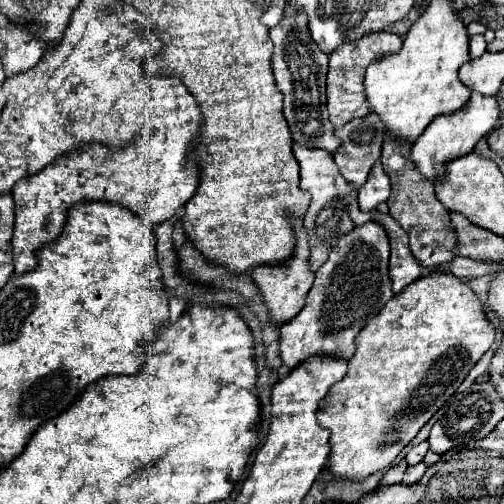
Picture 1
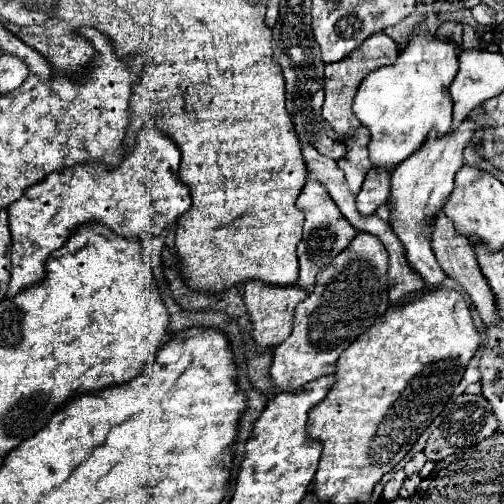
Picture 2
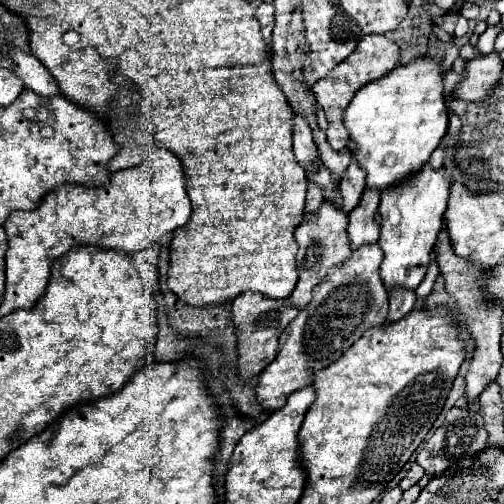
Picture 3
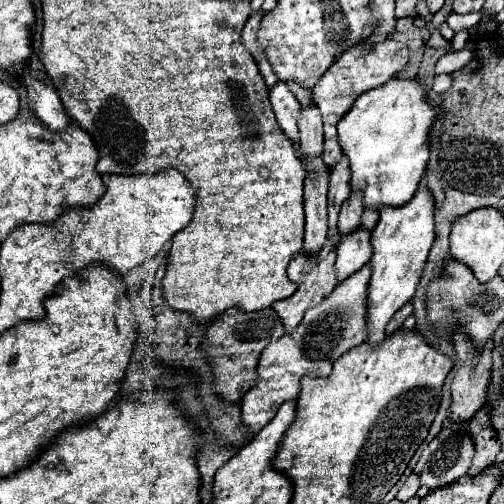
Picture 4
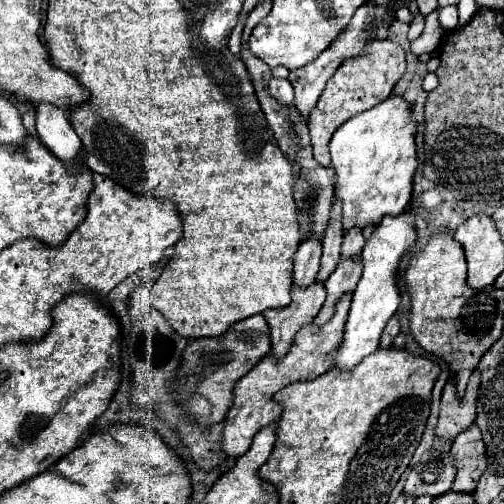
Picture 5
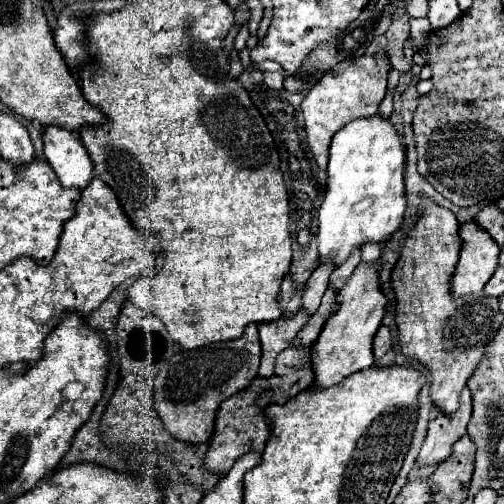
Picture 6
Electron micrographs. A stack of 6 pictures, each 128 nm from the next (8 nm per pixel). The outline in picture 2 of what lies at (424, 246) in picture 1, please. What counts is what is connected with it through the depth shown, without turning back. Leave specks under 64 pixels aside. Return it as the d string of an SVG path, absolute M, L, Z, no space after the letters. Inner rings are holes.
M440 214L436 224L434 224L434 232L432 232L432 250L434 250L434 256L438 260L438 264L442 266L442 270L446 272L448 278L456 280L464 292L470 296L474 308L478 310L484 326L490 326L490 324L500 324L500 312L498 312L498 304L496 304L496 298L492 294L492 288L488 286L478 262L476 262L476 254L474 250L470 248L470 242L464 238L464 236L458 236L452 222Z

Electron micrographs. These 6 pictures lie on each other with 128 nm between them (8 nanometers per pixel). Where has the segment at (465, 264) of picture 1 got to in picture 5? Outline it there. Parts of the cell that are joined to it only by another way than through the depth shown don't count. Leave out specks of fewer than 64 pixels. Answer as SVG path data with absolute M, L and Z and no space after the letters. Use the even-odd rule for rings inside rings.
M404 212L396 218L386 216L382 224L376 226L372 238L364 244L362 250L362 276L358 282L358 288L354 292L348 320L344 324L344 336L342 344L338 344L338 350L334 352L336 368L340 370L352 370L358 366L366 356L370 356L380 342L380 334L386 326L386 322L394 316L394 312L400 306L400 294L396 288L396 272L398 272L398 260L402 254L414 244L416 232L414 232L414 218Z

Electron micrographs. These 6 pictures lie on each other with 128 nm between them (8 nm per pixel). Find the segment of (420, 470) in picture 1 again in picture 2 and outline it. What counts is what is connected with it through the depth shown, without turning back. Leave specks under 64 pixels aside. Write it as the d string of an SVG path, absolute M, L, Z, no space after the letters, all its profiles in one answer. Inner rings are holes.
M418 474L406 478L404 484L402 484L402 488L400 488L400 498L410 498L410 496L416 492L416 488L420 486L420 482L422 482L422 480L420 480Z

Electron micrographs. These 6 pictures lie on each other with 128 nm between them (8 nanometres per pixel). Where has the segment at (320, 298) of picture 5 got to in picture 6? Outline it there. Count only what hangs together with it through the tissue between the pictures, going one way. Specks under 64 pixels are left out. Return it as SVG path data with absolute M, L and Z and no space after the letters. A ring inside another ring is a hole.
M298 310L294 318L280 318L276 322L258 324L260 342L262 342L262 360L258 370L260 378L270 378L274 374L276 356L292 344L294 336L306 324L306 320L308 320L306 312Z

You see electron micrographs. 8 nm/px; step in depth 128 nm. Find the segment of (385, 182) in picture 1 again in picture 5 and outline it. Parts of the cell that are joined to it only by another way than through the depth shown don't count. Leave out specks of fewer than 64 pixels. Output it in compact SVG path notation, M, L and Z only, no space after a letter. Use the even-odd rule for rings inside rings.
M342 260L336 266L336 270L330 274L330 278L324 284L328 296L318 316L314 318L314 326L324 326L334 316L336 302L342 300L342 296L352 294L356 290L356 284L360 280L360 268L362 268L360 260Z

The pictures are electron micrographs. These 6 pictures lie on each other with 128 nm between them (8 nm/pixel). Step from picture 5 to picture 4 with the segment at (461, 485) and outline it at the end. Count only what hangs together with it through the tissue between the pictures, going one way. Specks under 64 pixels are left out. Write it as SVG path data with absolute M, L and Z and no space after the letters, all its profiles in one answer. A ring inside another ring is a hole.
M482 408L476 412L476 416L470 420L468 432L470 432L474 448L476 448L474 460L468 468L468 476L478 476L492 464L492 460L500 452L500 442L496 438L496 432L490 426L488 408Z

